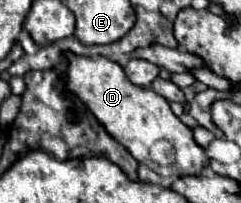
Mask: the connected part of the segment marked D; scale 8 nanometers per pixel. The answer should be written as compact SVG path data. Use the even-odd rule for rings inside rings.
M68 53L68 61L70 61L70 67L66 73L68 91L80 97L80 101L96 115L96 119L106 127L106 131L118 143L122 143L138 163L148 165L152 171L156 171L162 177L196 175L208 167L210 159L206 155L206 149L194 141L194 131L186 127L172 113L170 103L162 95L158 95L152 89L132 85L124 69L116 61L110 61L108 57L92 59L92 57L78 57ZM160 139L170 141L176 151L176 161L172 165L158 165L150 159L150 147Z

